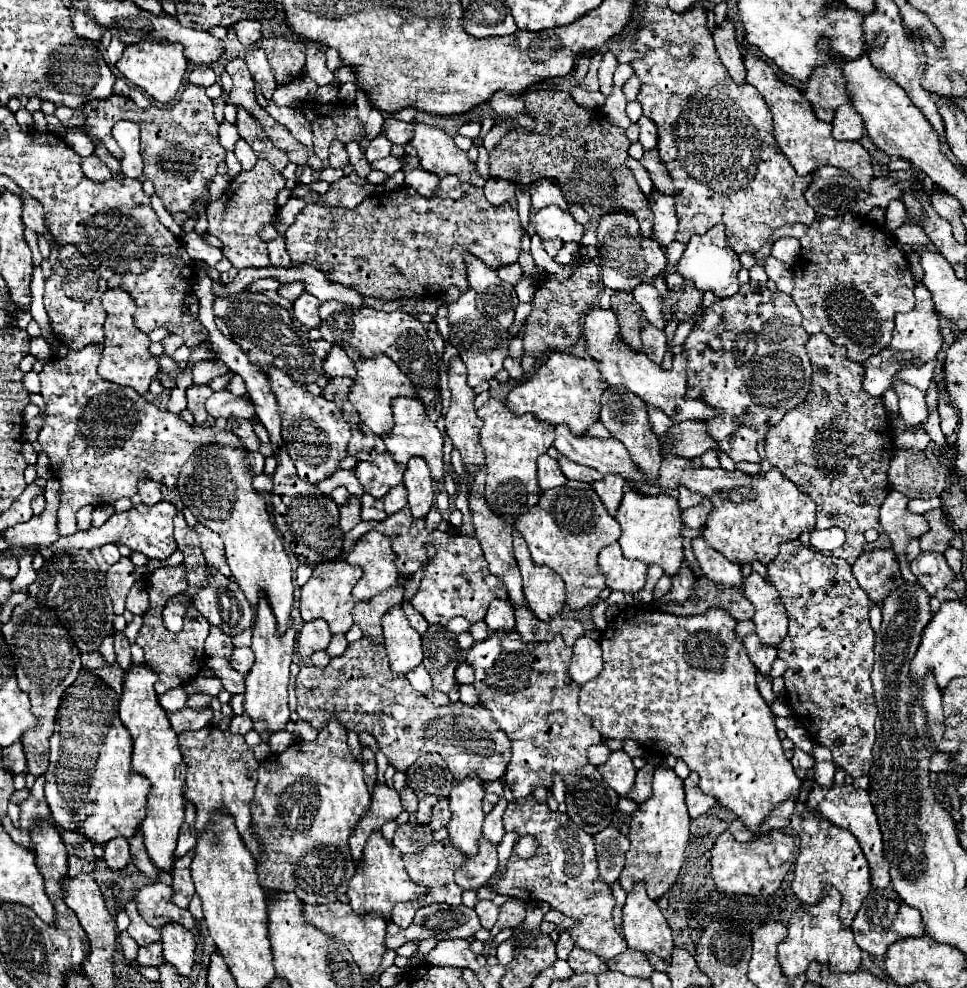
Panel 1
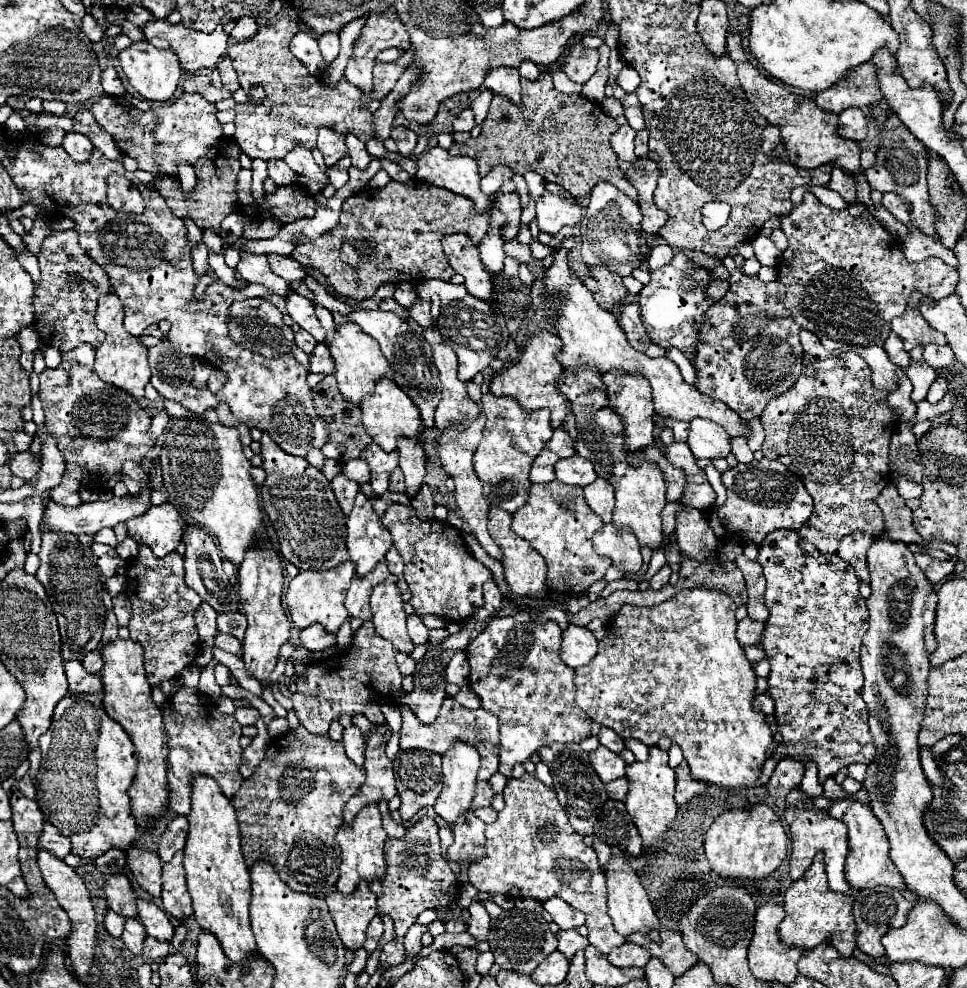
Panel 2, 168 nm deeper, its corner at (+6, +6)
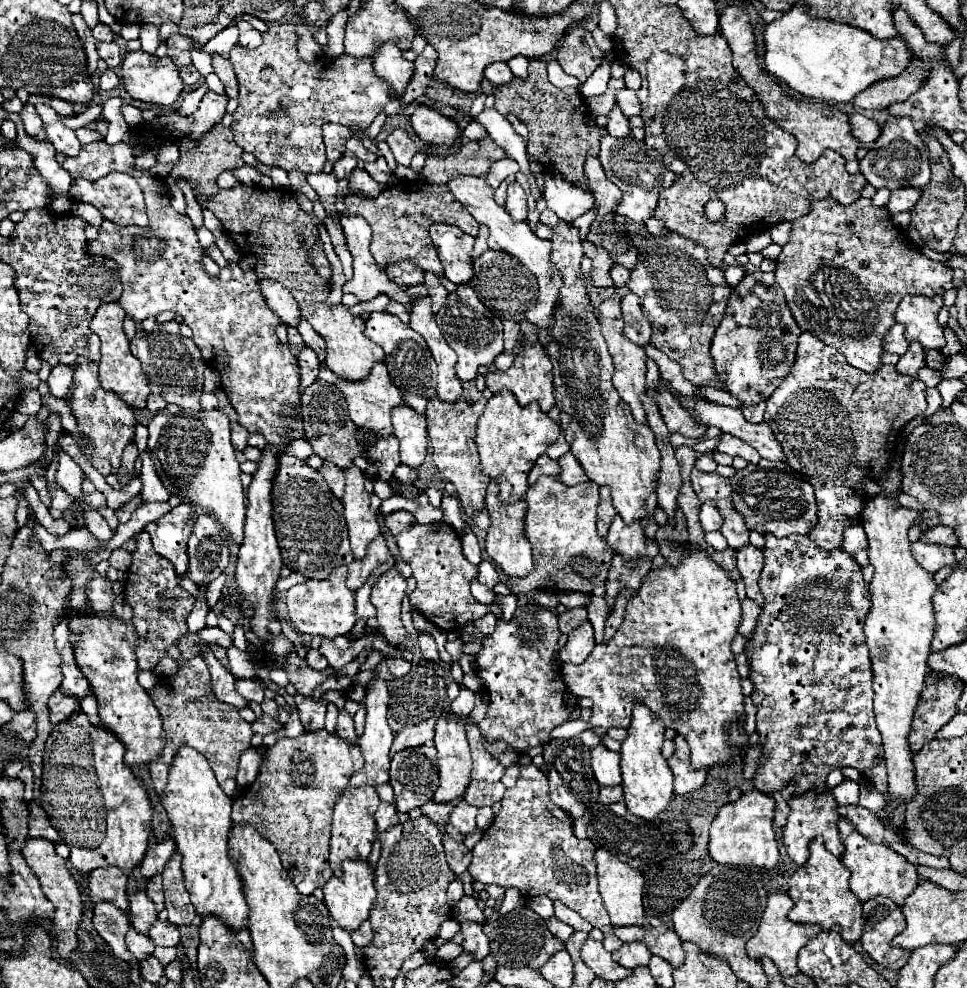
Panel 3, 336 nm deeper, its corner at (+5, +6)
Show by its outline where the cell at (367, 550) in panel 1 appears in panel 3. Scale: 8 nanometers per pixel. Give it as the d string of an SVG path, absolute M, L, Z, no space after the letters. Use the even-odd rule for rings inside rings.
M358 466L344 468L346 488L342 496L344 516L350 532L350 546L354 556L360 560L366 554L368 544L374 536L380 534L380 526L376 522L376 514L370 508L370 494L364 488L364 474Z

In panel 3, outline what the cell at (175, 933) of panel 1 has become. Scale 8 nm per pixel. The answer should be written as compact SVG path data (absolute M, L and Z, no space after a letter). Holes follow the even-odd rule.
M146 892L128 894L128 910L124 914L128 916L130 926L140 934L146 934L150 930L150 924L158 918L154 904Z

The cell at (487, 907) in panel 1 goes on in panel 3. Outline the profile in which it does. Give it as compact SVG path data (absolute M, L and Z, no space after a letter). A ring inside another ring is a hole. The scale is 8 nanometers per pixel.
M462 922L460 924L464 942L462 942L462 952L472 954L474 960L484 960L490 954L490 940L484 936L482 926L476 922Z

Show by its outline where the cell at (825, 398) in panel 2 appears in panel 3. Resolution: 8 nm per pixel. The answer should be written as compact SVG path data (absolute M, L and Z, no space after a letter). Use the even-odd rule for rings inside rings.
M802 332L798 338L796 362L790 368L786 380L774 390L766 400L764 422L770 424L776 440L786 452L786 464L790 464L804 480L810 480L816 492L818 504L818 524L810 532L814 540L824 550L836 550L842 544L842 532L850 524L860 524L860 514L866 502L866 492L862 484L866 480L878 482L882 472L890 466L898 436L902 428L926 410L926 384L912 376L902 376L892 364L880 366L876 372L866 374L858 368L850 368L844 356L834 348L824 344L812 332Z

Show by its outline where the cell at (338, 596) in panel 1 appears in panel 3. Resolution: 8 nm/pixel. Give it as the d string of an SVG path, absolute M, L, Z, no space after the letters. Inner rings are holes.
M338 566L330 578L318 582L318 580L308 580L304 584L298 584L294 588L288 590L286 594L286 606L288 606L288 616L290 622L298 628L298 632L304 634L318 634L324 638L336 638L336 636L344 636L352 630L352 626L356 624L356 596L354 590L350 590L346 586L346 578L348 578L348 568L346 566Z

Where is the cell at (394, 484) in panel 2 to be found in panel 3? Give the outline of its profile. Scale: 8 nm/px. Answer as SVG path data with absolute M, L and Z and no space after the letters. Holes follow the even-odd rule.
M400 464L400 466L396 468L396 472L394 472L394 478L396 478L398 482L406 482L406 484L412 484L412 482L418 478L418 472L416 472L414 468L406 466L406 464Z

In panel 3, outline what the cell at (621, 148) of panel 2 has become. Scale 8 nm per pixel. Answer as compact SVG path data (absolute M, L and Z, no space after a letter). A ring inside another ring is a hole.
M614 104L614 108L608 112L608 124L606 130L614 136L614 138L628 138L630 136L630 126L628 126L628 118L622 114L622 110Z

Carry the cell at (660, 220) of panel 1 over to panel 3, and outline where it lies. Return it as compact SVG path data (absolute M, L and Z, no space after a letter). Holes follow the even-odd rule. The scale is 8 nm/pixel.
M602 132L598 160L602 162L606 176L622 190L622 200L616 206L616 212L636 222L644 222L650 218L650 212L654 212L660 192L674 182L674 174L666 168L662 156L632 136L618 140L612 138L608 132Z

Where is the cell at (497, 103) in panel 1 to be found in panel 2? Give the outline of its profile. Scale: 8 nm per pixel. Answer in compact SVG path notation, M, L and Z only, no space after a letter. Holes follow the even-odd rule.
M495 68L487 74L483 86L493 94L505 96L513 104L521 106L521 86L519 86L519 72L515 68Z

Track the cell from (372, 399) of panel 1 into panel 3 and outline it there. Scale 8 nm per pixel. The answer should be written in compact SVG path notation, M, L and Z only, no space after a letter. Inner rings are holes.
M236 184L234 188L220 190L218 194L204 198L196 196L202 208L214 212L214 216L222 222L226 234L236 242L238 250L244 256L252 256L258 260L254 272L258 278L274 278L284 288L288 288L298 302L302 318L312 324L312 328L326 342L326 368L346 380L362 380L368 376L372 364L376 360L384 360L384 352L378 344L364 336L364 320L354 316L344 304L328 306L330 282L318 276L316 268L310 264L308 250L320 240L318 222L312 214L300 210L298 202L290 188L272 188L264 190L260 186L248 188L244 184Z

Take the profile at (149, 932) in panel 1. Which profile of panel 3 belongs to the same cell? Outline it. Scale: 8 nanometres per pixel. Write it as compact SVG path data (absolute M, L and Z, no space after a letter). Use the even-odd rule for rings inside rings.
M130 928L128 932L126 932L126 946L128 946L128 950L136 956L136 960L138 962L142 962L142 960L146 960L148 956L152 956L152 952L154 952L154 942L150 940L150 936L146 936L146 934L138 934L138 932L134 932L134 928Z

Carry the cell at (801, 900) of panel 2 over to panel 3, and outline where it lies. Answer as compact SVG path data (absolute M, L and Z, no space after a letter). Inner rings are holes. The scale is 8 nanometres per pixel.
M822 836L810 842L810 858L804 866L800 866L790 876L790 890L788 896L794 900L794 908L788 914L792 922L804 924L820 924L822 930L830 930L832 926L840 926L842 938L848 944L854 944L862 936L864 920L862 920L862 902L850 890L850 870L824 848Z

